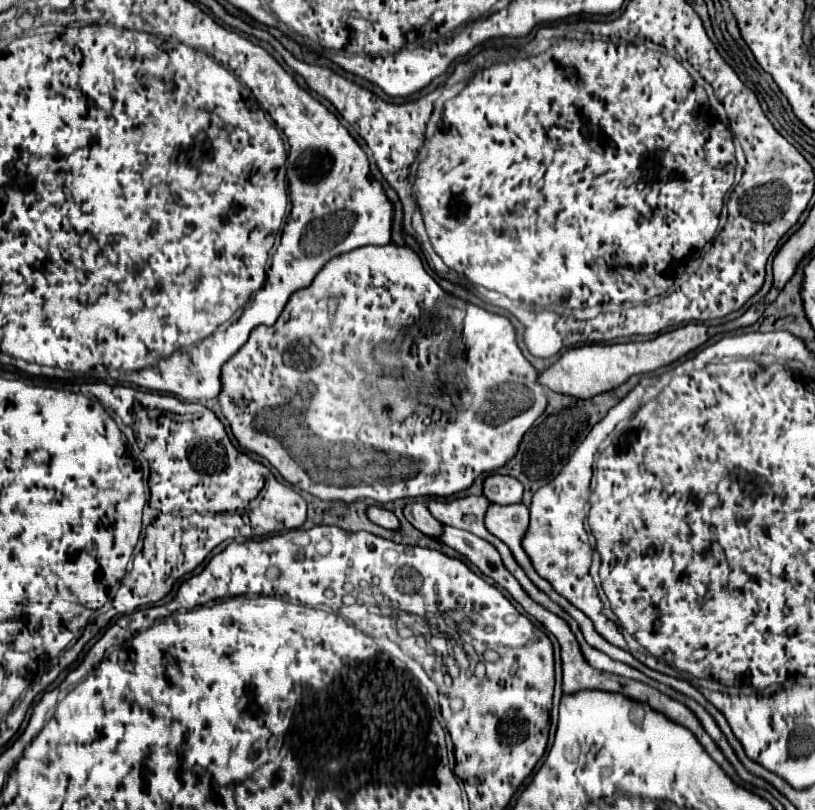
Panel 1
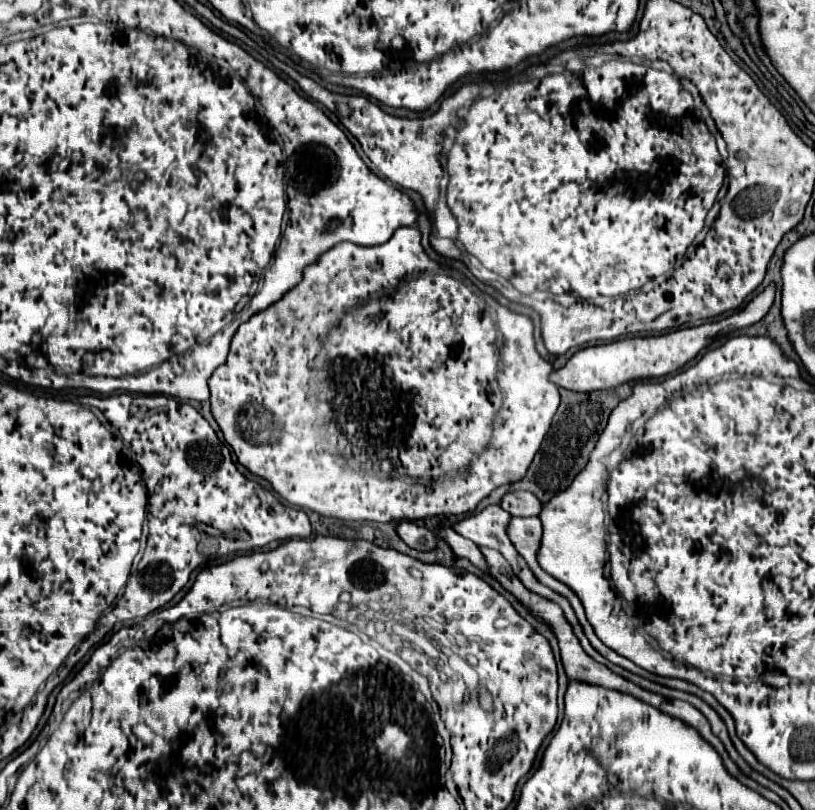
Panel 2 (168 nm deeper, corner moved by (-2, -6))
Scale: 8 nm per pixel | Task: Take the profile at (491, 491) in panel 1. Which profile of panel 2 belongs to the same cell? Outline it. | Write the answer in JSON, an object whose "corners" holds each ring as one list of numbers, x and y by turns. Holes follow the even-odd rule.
{"corners":[[512,491,502,497,500,507,504,507,504,511,508,511,510,515,532,517,532,515,540,513,542,503,536,499,536,495,532,495,528,491]]}

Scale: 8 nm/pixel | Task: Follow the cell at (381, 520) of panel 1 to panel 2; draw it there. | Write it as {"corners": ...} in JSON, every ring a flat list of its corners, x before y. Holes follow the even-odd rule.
{"corners":[[400,521,396,525,396,533,400,535,400,539,408,547,412,547,416,551,432,551,436,547,436,543,438,543,436,535,430,529,418,527,412,521]]}

